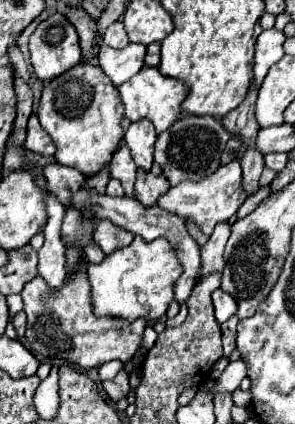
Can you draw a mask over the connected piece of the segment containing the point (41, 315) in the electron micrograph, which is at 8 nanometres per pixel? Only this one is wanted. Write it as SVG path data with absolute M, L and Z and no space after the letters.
M82 260L78 270L72 272L62 288L52 290L42 276L36 276L30 280L22 294L24 300L24 312L28 316L28 328L26 328L26 340L32 346L32 350L38 356L52 358L52 360L66 360L68 364L90 370L98 368L104 362L110 360L132 360L134 352L140 346L142 332L146 328L146 320L138 318L132 322L126 322L122 318L98 318L92 314L92 304L88 298L88 280L86 280L86 266L88 262Z

